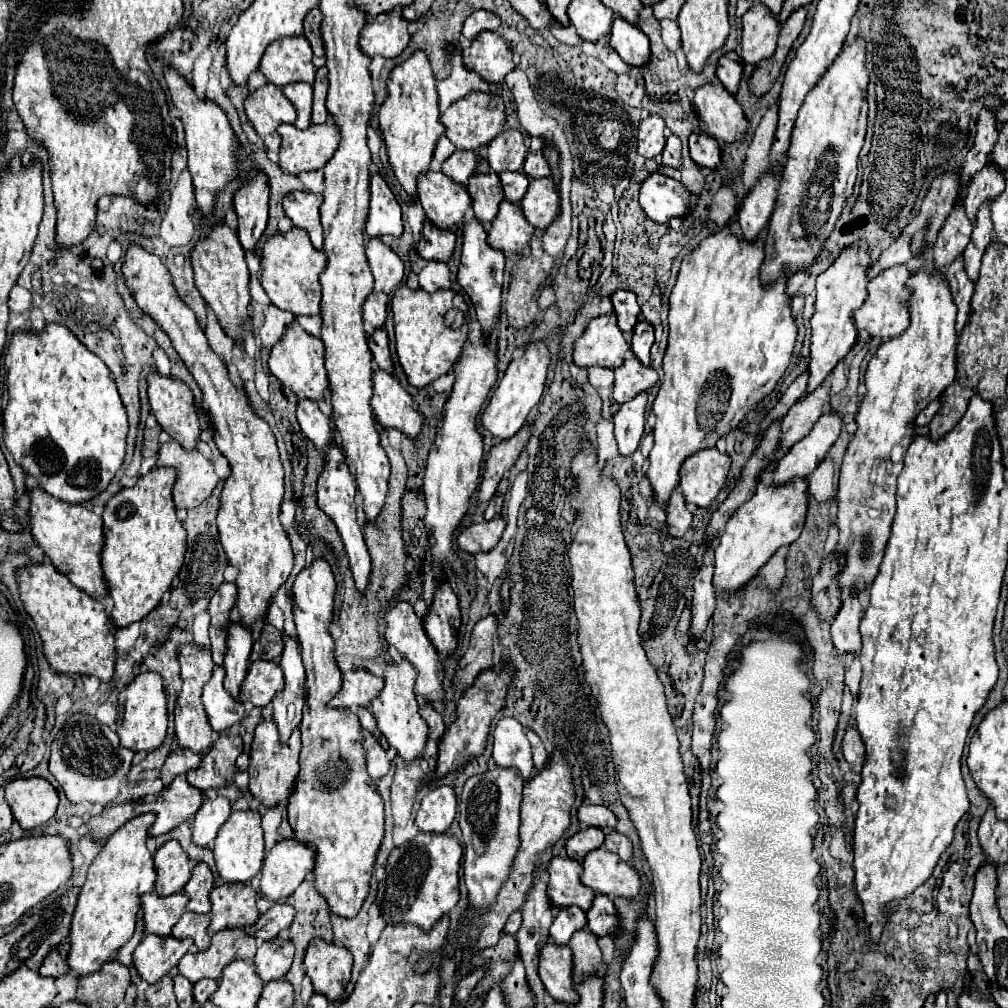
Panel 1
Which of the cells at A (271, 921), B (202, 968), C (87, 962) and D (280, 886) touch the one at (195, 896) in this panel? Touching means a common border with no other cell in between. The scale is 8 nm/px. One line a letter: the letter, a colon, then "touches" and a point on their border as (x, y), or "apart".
A: apart
B: apart
C: apart
D: apart

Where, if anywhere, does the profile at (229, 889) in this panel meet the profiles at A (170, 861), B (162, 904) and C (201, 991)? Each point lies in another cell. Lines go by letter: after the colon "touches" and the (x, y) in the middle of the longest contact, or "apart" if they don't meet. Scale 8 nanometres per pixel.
A: apart
B: apart
C: apart

